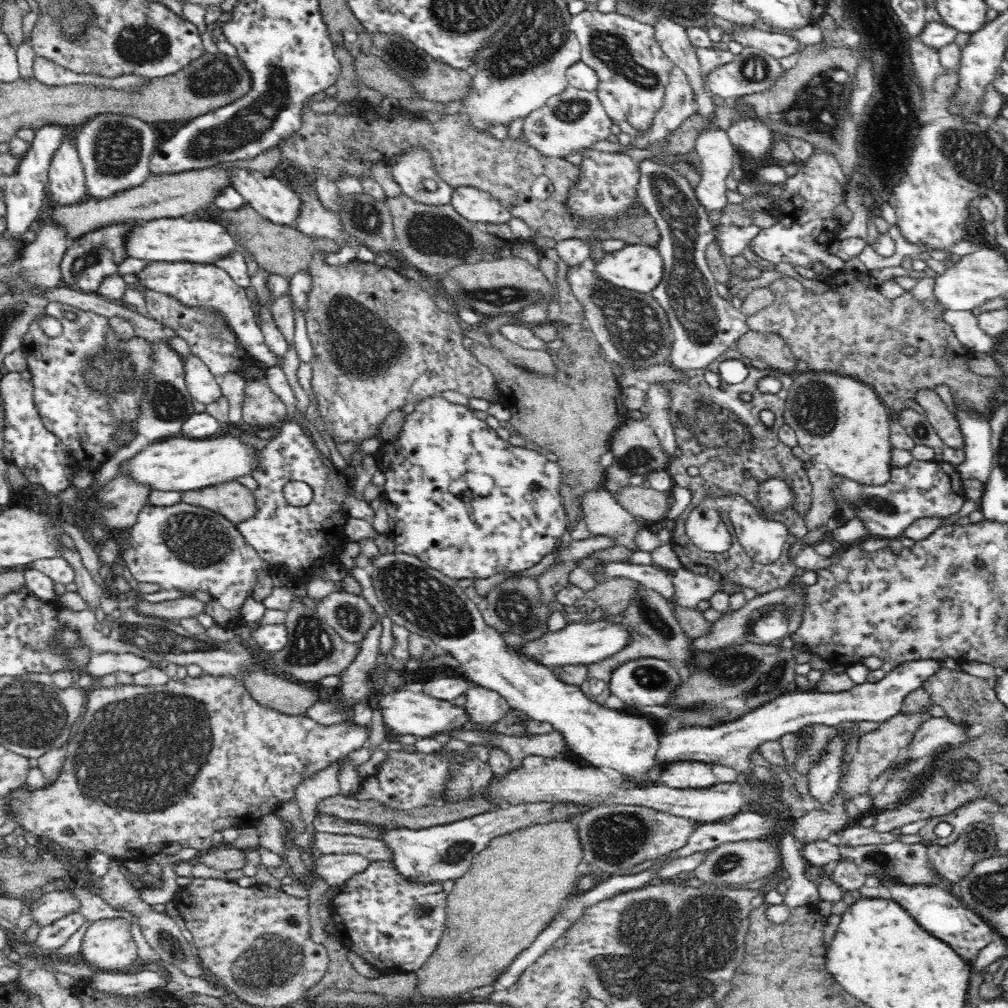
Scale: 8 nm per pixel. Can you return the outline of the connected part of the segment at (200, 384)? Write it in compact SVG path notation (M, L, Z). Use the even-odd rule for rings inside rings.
M194 354L185 356L184 369L186 369L186 386L194 400L207 405L224 398L220 390L220 381L201 358Z

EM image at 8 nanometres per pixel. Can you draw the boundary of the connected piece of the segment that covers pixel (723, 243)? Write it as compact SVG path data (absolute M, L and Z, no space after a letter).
M721 223L713 228L714 236L717 240L720 252L730 257L741 255L744 248L750 245L751 240L758 236L760 230L761 228L759 226L744 229L736 228L731 224L724 226Z

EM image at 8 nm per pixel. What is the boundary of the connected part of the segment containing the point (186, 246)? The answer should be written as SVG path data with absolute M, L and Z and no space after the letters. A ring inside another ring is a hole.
M187 216L175 219L159 218L144 221L138 228L134 228L130 232L128 240L126 240L126 254L132 258L151 260L153 262L190 261L198 264L210 264L216 262L216 260L226 258L226 256L235 252L236 248L237 239L226 224L215 219L202 220L202 218L194 218L194 220L190 220Z

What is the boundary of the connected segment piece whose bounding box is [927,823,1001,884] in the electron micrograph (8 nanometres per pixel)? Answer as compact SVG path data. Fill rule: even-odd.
M974 823L966 826L958 840L948 846L929 845L927 859L936 876L950 884L960 884L972 866L1001 853L995 850L997 836L992 825Z

